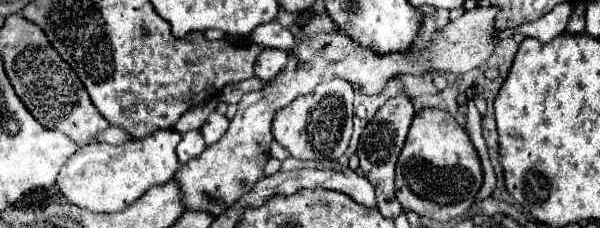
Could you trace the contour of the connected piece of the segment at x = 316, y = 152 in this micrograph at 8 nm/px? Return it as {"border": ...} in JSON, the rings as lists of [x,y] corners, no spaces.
{"border":[[[343,79],[321,83],[313,93],[297,97],[287,107],[279,109],[273,119],[273,137],[301,161],[331,161],[339,159],[353,133],[353,87]]]}

